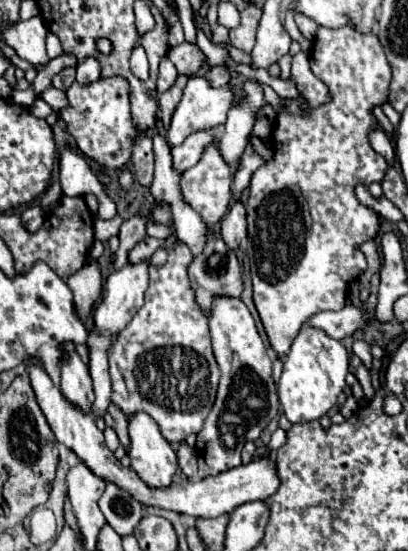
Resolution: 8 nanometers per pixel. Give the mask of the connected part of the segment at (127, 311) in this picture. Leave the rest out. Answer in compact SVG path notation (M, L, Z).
M147 261L139 265L125 265L119 271L113 271L107 281L105 281L105 293L101 305L93 313L93 327L89 329L87 337L87 347L89 347L89 371L93 379L93 391L95 391L95 401L91 405L91 415L93 417L103 417L107 413L107 407L111 403L111 377L109 377L109 349L115 343L117 333L133 319L133 315L141 309L143 305L143 295L147 289Z

